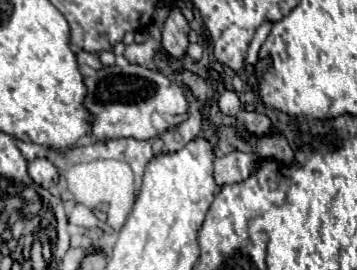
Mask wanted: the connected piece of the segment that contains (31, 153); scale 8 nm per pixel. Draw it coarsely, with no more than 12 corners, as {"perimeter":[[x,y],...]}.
{"perimeter":[[18,141],[26,161],[34,161],[42,147],[34,143]]}

